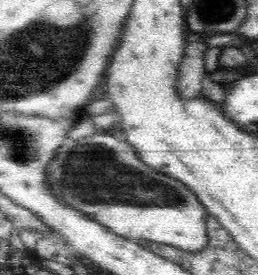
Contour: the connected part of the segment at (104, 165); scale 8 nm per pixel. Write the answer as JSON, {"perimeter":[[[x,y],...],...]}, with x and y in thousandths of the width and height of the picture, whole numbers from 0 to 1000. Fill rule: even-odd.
{"perimeter":[[[357,484],[314,505],[256,502],[217,575],[182,604],[174,662],[248,742],[291,756],[407,822],[426,844],[481,865],[574,865],[605,884],[651,887],[713,909],[779,913],[806,880],[798,756],[764,713],[709,665],[574,604],[543,582],[516,531],[488,513],[411,487]]]}

